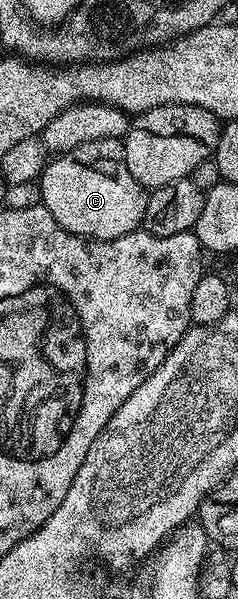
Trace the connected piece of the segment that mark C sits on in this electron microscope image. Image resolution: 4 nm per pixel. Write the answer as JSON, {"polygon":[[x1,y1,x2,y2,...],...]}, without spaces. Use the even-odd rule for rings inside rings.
{"polygon":[[102,138,81,144,52,157,37,180,42,206,71,234,88,240,113,240,132,234,143,225,148,191,137,180,123,159,118,138]]}

